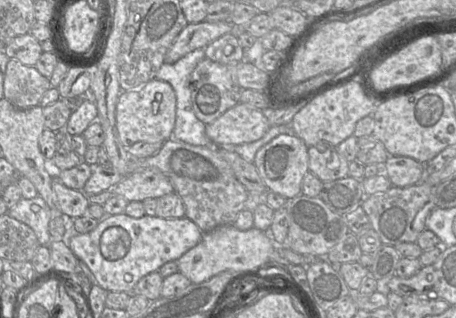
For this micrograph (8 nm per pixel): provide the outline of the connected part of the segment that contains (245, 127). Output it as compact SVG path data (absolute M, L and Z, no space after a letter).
M238 103L220 115L205 128L212 146L252 143L261 139L269 130L263 111Z

